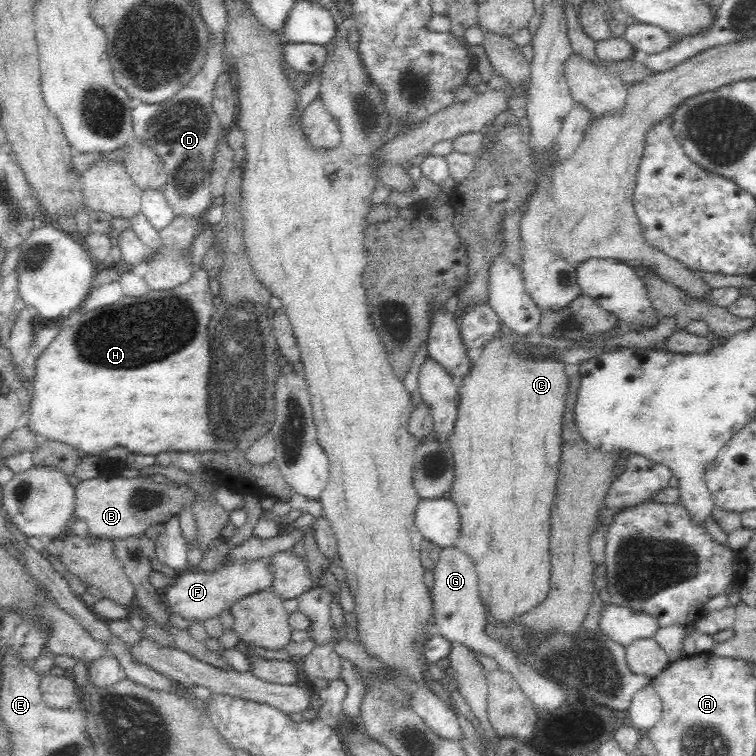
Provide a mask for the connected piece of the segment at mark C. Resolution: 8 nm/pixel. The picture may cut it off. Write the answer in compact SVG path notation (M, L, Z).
M498 333L471 359L462 388L457 391L460 400L456 418L446 440L455 462L450 498L458 507L461 522L455 546L472 560L478 574L479 596L496 620L510 620L528 612L550 592L550 515L562 452L561 422L570 391L568 372L572 369L556 355L540 357L516 349L515 342Z

